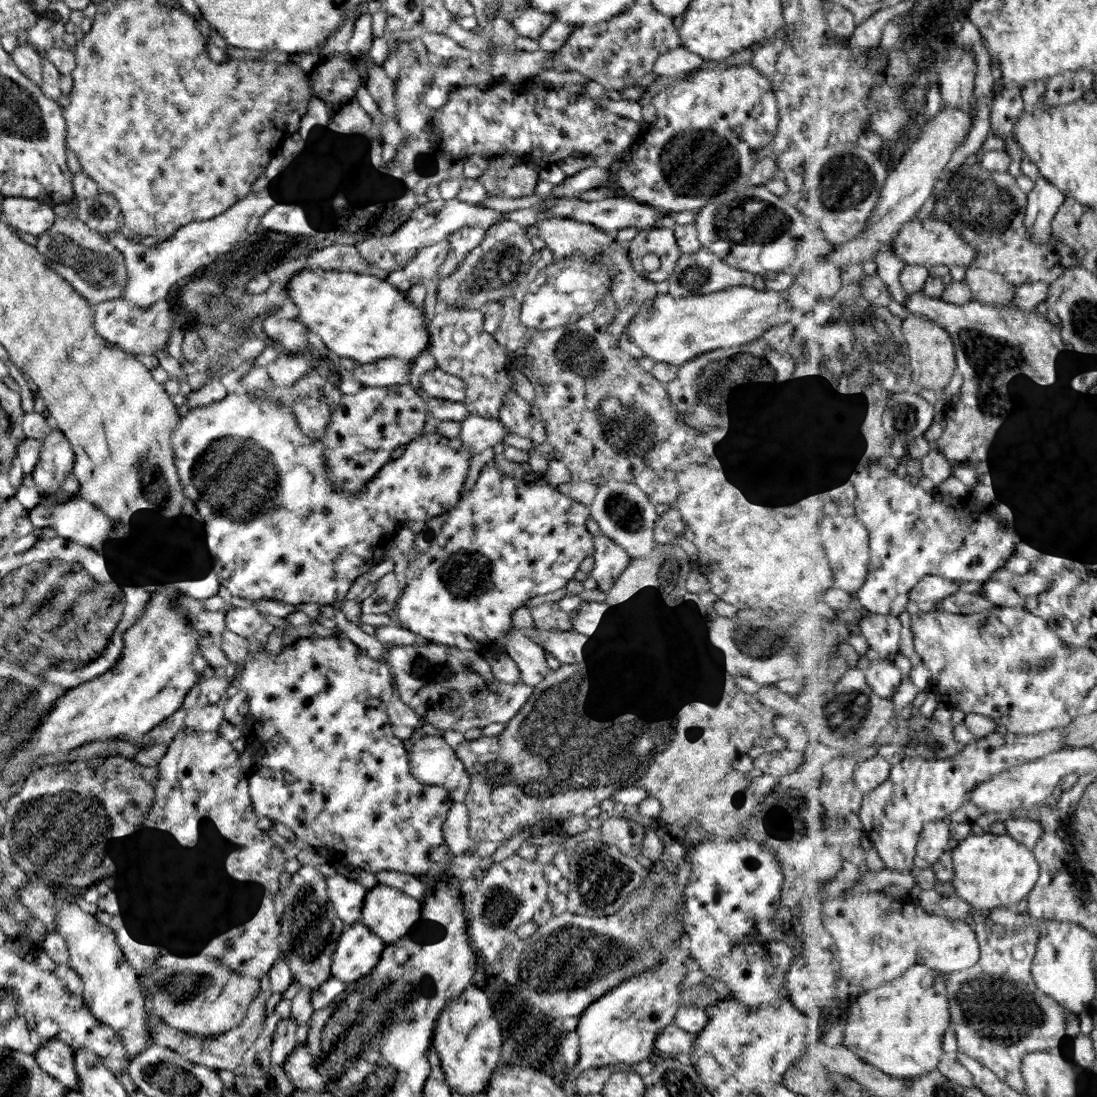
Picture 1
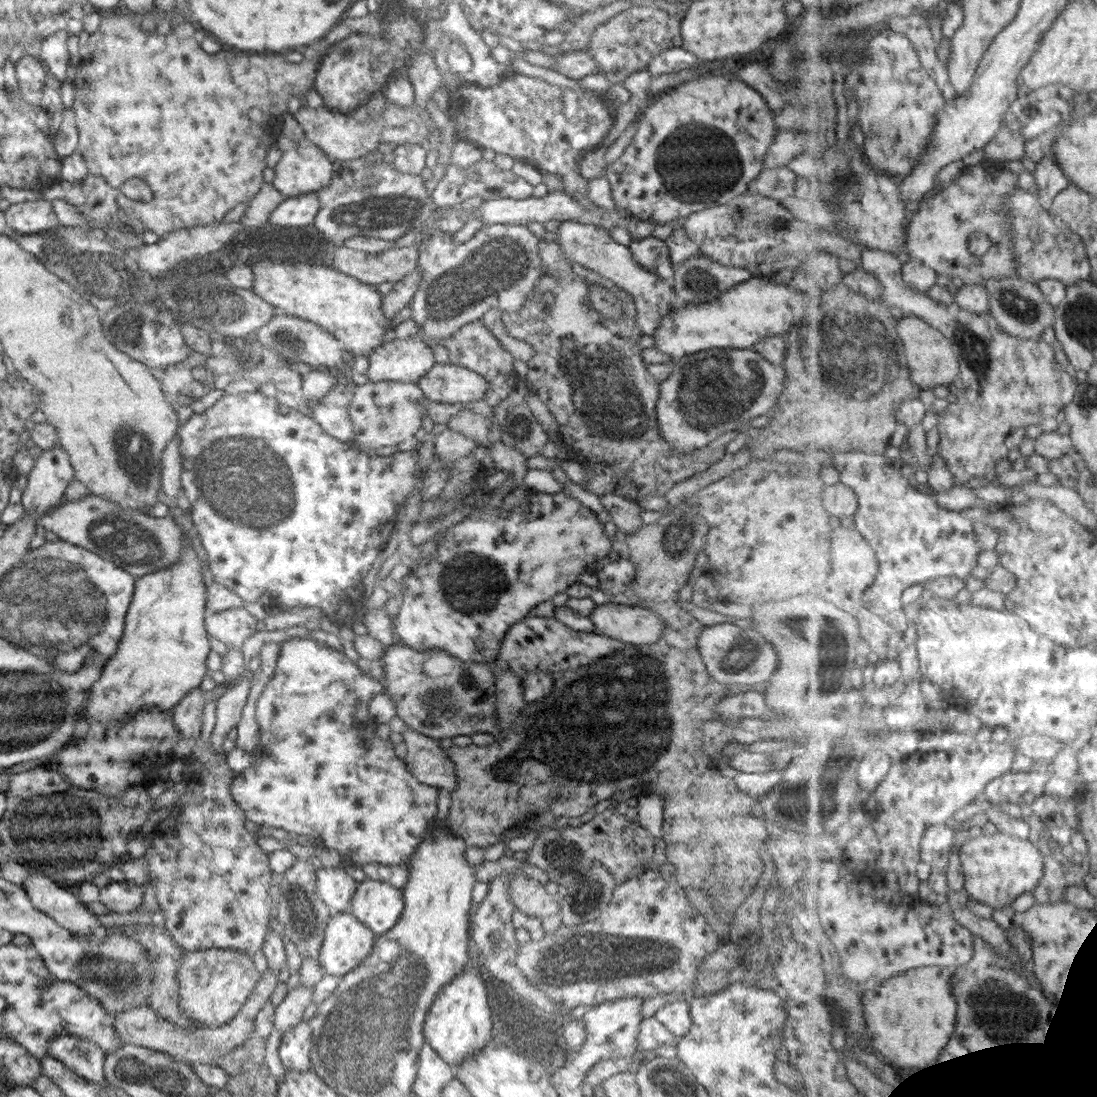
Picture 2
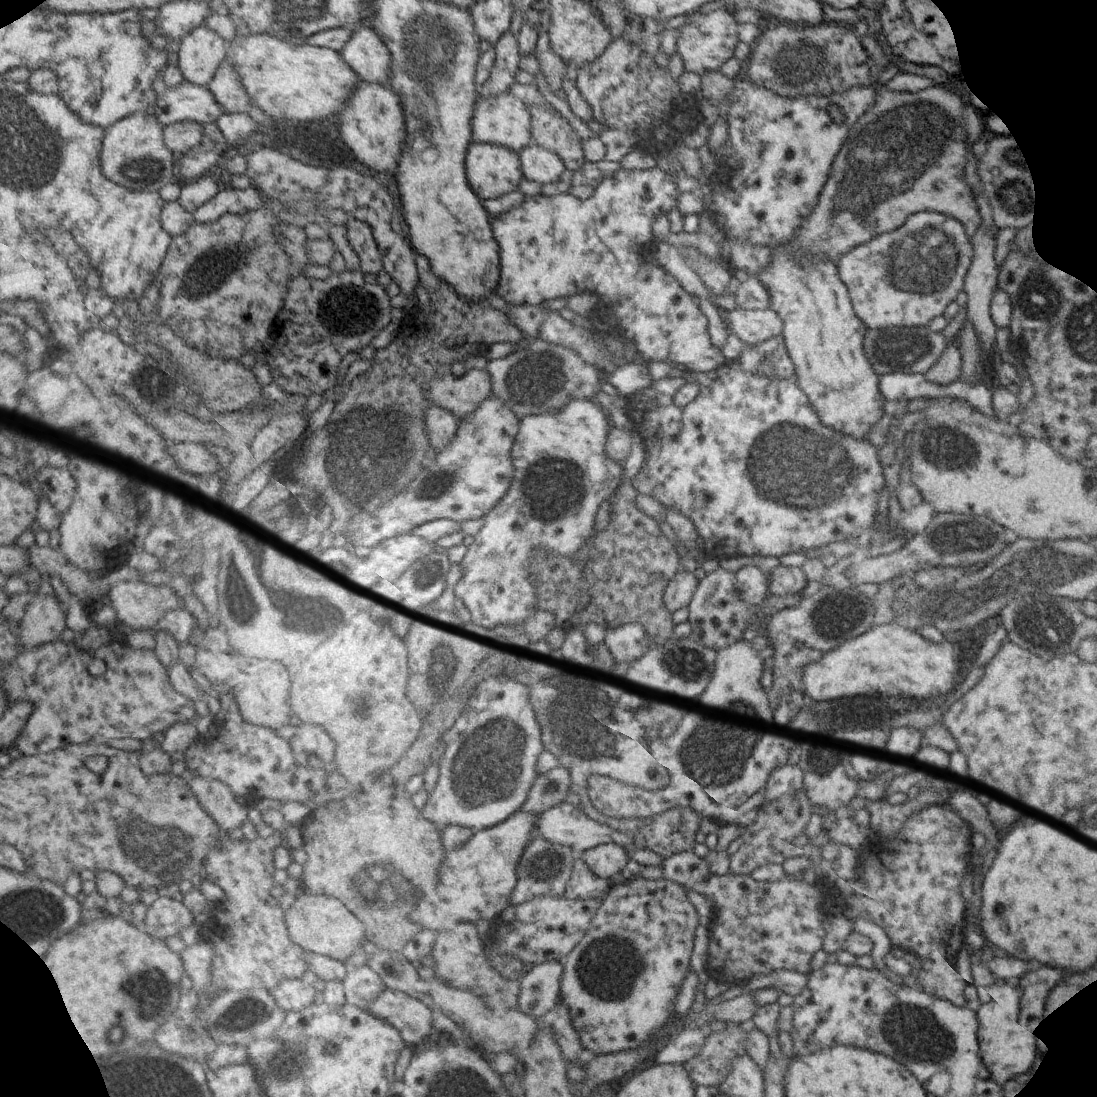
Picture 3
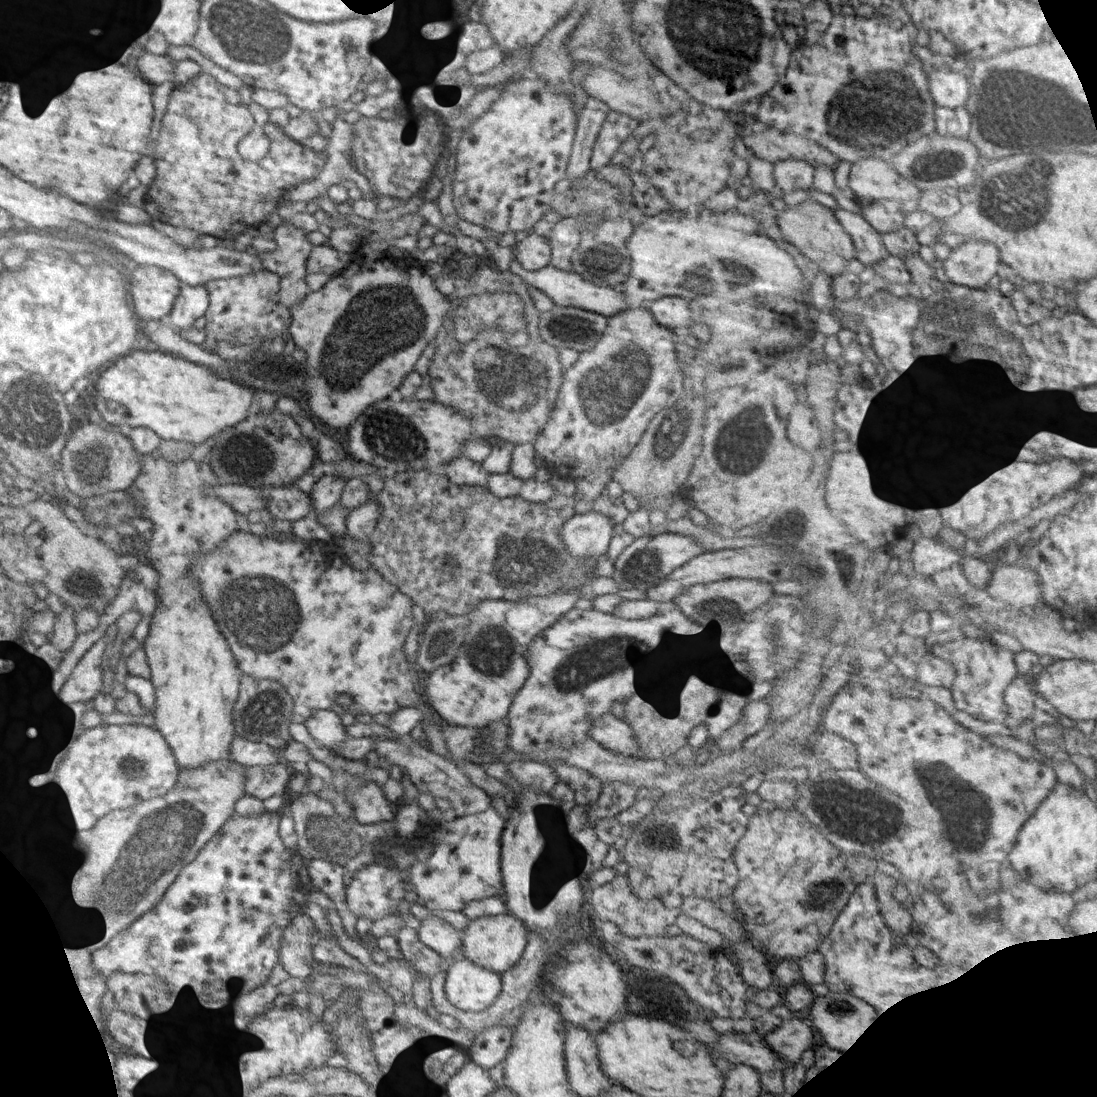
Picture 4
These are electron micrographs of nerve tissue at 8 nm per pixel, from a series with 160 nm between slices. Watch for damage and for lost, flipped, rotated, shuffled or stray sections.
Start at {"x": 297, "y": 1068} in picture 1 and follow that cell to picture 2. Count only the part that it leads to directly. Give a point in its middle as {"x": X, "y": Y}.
{"x": 295, "y": 1046}

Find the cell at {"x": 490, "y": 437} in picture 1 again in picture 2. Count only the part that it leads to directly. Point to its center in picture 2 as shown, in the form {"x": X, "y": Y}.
{"x": 449, "y": 446}

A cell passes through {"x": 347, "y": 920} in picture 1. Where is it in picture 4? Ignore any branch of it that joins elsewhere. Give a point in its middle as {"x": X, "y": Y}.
{"x": 438, "y": 934}

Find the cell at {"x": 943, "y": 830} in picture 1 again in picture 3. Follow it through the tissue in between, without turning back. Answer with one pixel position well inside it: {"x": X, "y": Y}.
{"x": 58, "y": 487}

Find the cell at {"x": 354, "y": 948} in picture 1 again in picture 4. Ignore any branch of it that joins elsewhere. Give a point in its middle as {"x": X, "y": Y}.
{"x": 468, "y": 987}

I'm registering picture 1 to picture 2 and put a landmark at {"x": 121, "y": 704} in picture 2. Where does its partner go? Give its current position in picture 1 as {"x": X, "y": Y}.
{"x": 121, "y": 704}

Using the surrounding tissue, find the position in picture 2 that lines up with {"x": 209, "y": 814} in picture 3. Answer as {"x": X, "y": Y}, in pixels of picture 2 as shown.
{"x": 962, "y": 504}

